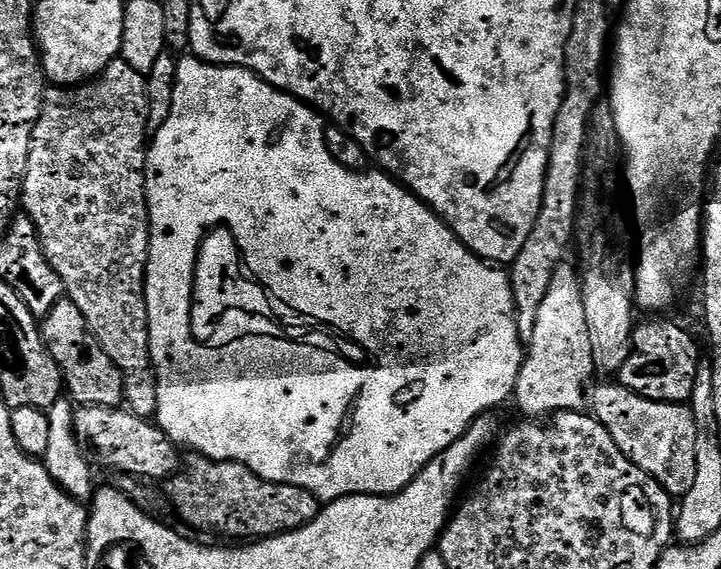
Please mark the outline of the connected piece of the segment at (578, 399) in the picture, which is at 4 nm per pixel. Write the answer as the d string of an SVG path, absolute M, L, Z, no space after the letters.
M561 262L550 280L549 289L542 300L541 309L535 319L534 330L528 337L524 364L512 384L512 398L516 400L524 416L543 419L555 415L559 411L583 411L590 402L589 391L585 391L584 366L580 363L578 348L584 348L586 333L584 331L584 307L581 302L581 288L577 279L570 280L570 268Z

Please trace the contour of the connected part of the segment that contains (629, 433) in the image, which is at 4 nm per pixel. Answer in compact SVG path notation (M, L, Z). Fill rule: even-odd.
M613 382L597 386L590 408L623 452L628 453L632 461L654 477L673 498L683 498L690 486L694 486L702 441L696 416L688 404L651 400L632 392L619 382Z

